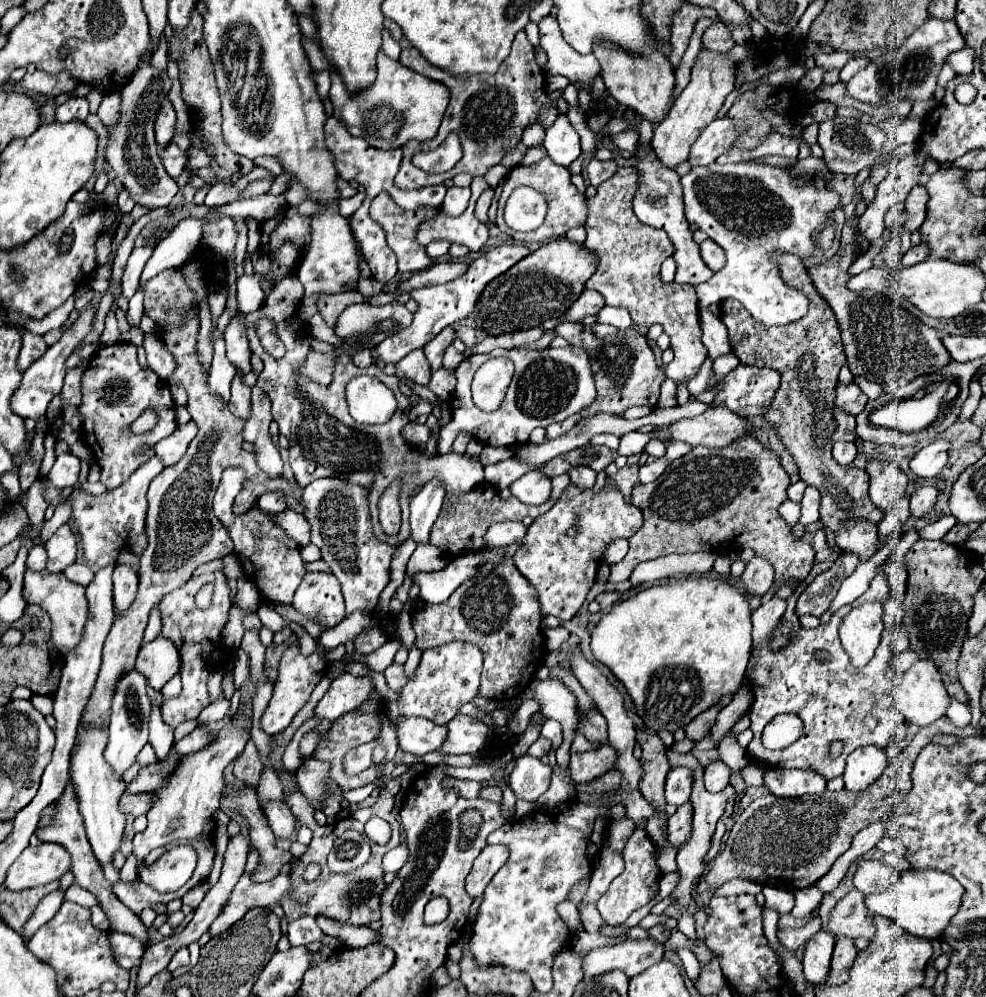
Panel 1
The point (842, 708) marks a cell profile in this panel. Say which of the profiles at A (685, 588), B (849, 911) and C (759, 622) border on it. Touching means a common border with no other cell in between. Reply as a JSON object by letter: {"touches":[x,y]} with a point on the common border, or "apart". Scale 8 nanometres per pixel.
{"A":{"touches":[748,663]},"B":"apart","C":{"touches":[763,641]}}

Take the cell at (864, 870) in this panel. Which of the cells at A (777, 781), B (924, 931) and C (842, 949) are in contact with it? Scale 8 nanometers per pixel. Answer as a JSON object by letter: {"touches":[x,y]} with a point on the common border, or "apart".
{"A":"apart","B":{"touches":[880,891]},"C":"apart"}

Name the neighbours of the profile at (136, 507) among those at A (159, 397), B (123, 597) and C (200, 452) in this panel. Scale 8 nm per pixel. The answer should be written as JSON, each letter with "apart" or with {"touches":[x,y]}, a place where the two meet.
{"A":{"touches":[132,474]},"B":{"touches":[127,564]},"C":{"touches":[145,517]}}

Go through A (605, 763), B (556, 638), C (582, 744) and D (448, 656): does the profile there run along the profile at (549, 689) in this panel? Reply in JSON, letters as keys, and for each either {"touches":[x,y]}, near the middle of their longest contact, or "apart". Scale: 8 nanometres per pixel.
{"A":{"touches":[569,761]},"B":"apart","C":{"touches":[571,742]},"D":"apart"}

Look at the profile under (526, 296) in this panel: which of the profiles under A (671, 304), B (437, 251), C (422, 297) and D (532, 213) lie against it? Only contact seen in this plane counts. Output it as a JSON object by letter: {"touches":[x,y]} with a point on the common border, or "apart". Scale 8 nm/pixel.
{"A":{"touches":[598,261]},"B":"apart","C":{"touches":[495,279]},"D":"apart"}

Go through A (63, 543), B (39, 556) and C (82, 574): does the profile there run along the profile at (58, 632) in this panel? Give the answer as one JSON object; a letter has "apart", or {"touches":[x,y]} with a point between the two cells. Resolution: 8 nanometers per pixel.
{"A":{"touches":[53,572]},"B":{"touches":[35,570]},"C":{"touches":[71,581]}}

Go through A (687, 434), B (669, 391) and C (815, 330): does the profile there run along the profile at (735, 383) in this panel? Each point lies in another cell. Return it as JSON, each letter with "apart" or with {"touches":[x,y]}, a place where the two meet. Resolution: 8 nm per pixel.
{"A":{"touches":[731,410]},"B":"apart","C":{"touches":[767,368]}}

